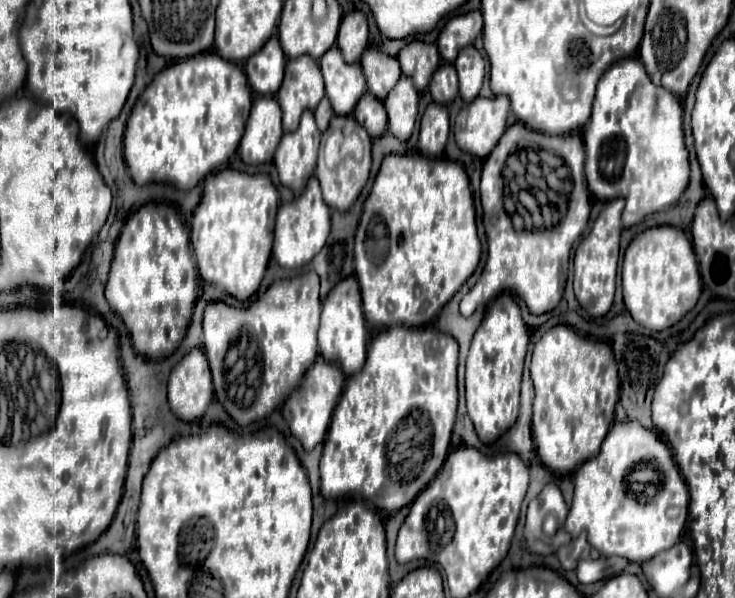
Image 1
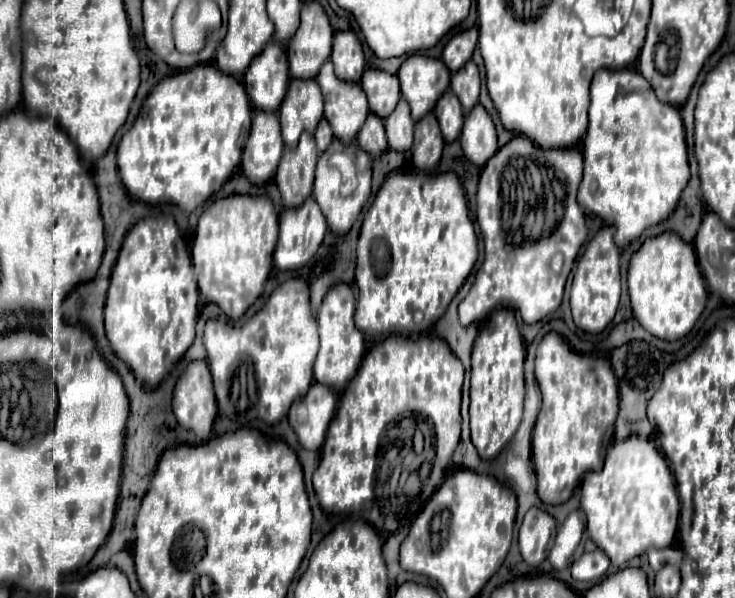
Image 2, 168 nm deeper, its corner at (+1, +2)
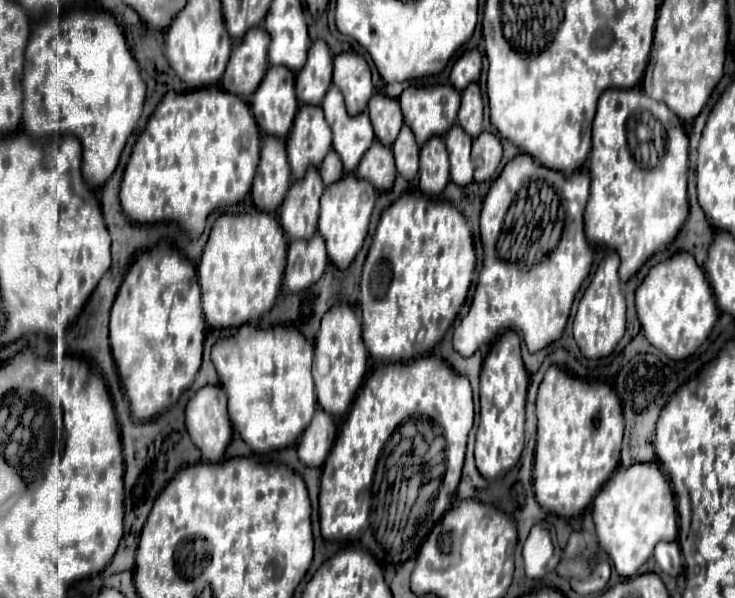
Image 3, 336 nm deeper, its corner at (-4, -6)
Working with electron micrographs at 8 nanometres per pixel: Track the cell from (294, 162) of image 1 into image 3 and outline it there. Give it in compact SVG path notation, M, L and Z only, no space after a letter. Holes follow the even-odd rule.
M315 167L305 177L293 179L279 209L279 221L289 239L309 239L317 229L319 197L325 185Z

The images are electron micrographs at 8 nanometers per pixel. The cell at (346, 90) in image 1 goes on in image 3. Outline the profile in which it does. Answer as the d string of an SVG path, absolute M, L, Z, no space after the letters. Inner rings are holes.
M335 85L329 87L321 103L321 109L333 131L333 149L341 157L343 169L349 169L349 173L355 173L363 153L375 141L375 131L373 131L369 113L363 111L357 115L349 115L349 111L345 109L341 91Z

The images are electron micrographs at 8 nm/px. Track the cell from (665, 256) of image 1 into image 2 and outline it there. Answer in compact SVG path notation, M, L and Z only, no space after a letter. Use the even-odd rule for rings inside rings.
M672 231L646 239L646 243L632 255L628 291L636 321L662 341L676 341L688 335L702 315L708 299L692 245L682 241L680 235Z

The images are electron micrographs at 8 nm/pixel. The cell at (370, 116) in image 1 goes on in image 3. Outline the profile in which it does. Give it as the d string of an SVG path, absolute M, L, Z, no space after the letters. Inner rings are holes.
M375 139L357 167L357 177L369 177L369 181L373 181L379 191L387 191L391 189L395 175L397 171L391 149Z

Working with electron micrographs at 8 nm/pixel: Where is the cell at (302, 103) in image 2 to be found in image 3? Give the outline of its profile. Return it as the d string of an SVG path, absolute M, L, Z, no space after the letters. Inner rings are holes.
M301 105L285 143L293 177L301 177L309 165L319 167L331 147L331 129L323 109L319 105Z

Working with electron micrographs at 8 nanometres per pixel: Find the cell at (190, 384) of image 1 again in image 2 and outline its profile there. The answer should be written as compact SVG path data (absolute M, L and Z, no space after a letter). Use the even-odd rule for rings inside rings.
M194 361L180 377L172 397L172 411L184 429L202 441L210 437L218 407L206 361Z

